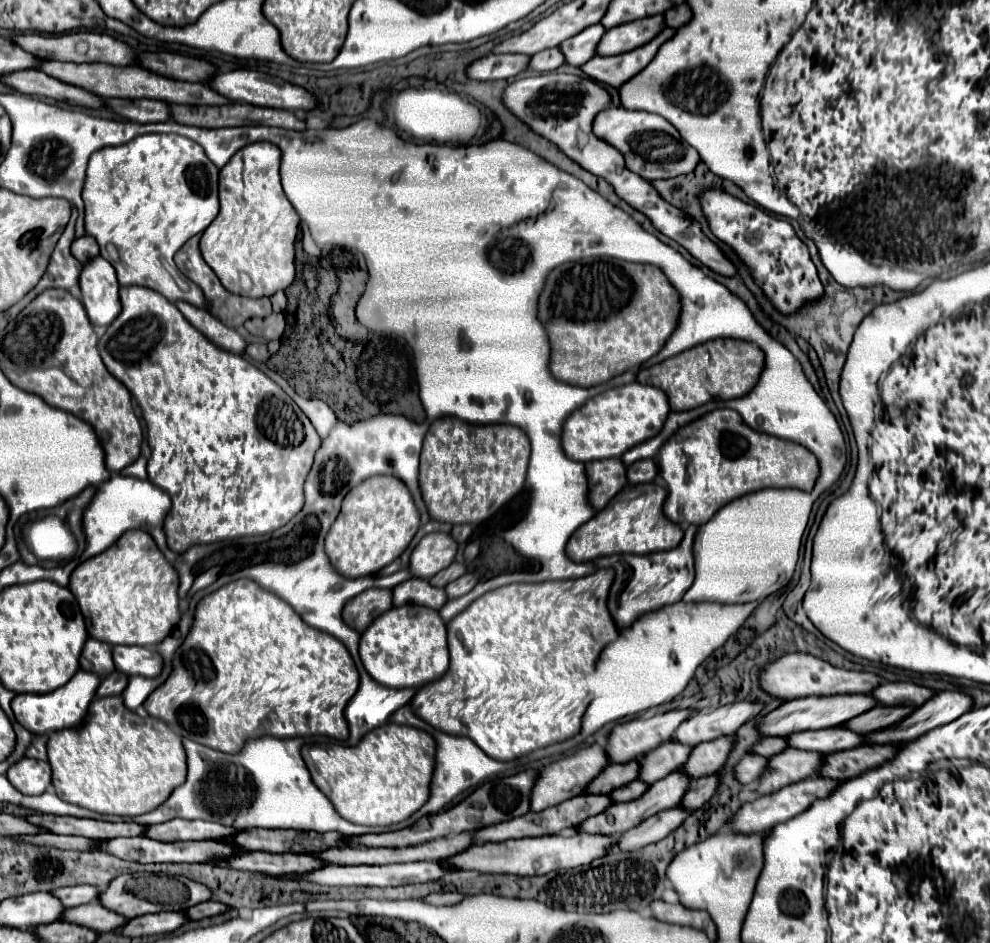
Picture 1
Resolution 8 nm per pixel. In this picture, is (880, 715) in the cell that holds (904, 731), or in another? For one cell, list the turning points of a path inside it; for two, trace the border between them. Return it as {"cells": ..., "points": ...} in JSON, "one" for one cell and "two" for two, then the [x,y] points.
{"cells":"two","points":[[863,735],[871,731],[888,729],[888,726],[896,725],[913,711],[913,707]]}

